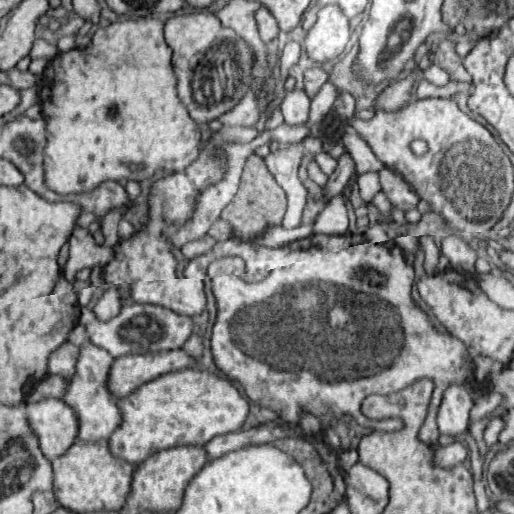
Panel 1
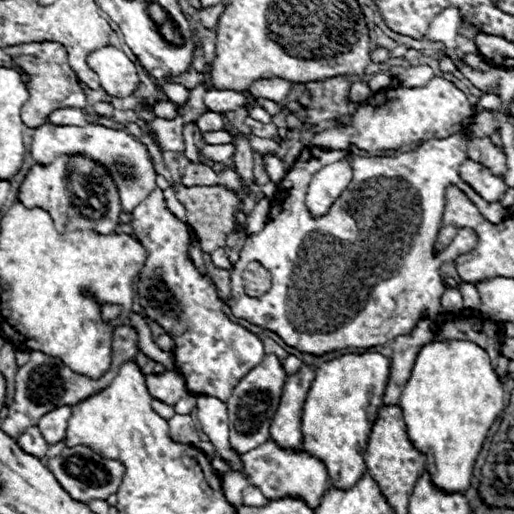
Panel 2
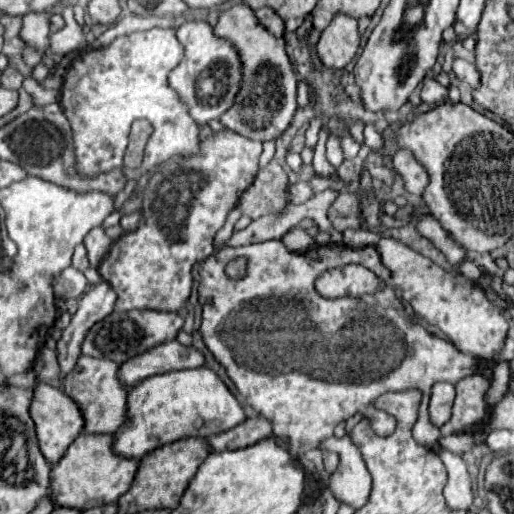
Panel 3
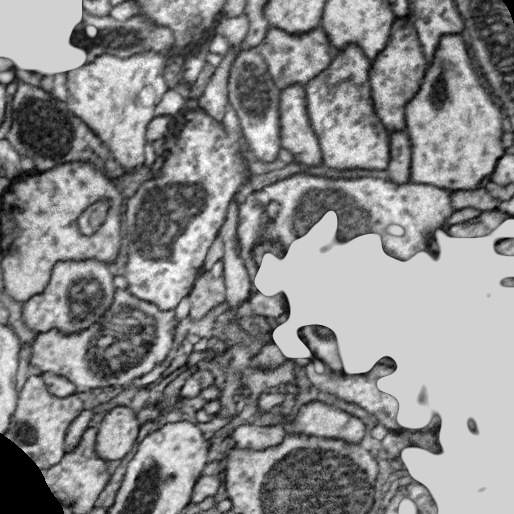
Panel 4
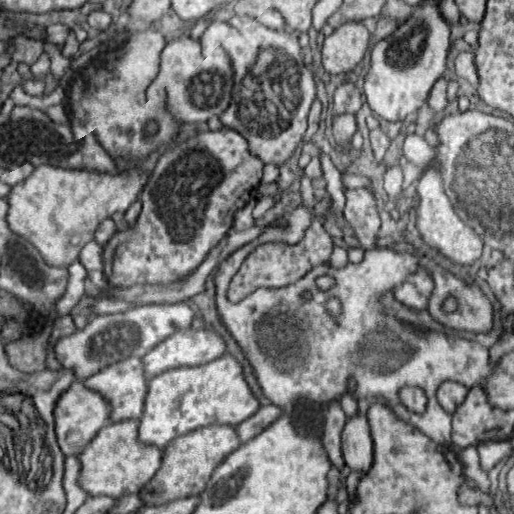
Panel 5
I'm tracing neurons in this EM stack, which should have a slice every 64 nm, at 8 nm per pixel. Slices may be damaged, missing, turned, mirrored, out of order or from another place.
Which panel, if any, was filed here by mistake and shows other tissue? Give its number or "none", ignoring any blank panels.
none

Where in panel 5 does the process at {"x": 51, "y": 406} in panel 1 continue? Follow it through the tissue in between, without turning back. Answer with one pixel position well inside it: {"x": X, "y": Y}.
{"x": 82, "y": 412}

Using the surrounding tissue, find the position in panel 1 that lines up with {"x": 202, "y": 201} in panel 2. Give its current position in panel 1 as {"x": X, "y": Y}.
{"x": 263, "y": 182}

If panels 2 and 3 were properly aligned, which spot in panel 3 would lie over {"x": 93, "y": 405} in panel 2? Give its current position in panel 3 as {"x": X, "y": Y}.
{"x": 45, "y": 196}

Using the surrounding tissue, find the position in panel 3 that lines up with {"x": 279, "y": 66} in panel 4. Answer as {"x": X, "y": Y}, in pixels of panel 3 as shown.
{"x": 105, "y": 375}

